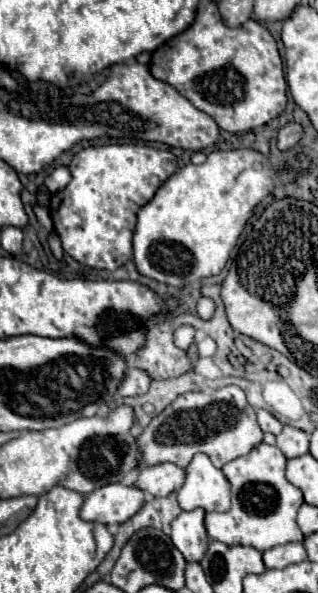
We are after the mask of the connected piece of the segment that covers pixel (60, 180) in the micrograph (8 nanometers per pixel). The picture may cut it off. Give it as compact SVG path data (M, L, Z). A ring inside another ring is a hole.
M60 166L60 168L54 168L52 174L44 180L44 186L48 188L48 192L54 194L54 192L62 190L68 182L70 182L70 172L66 166Z

